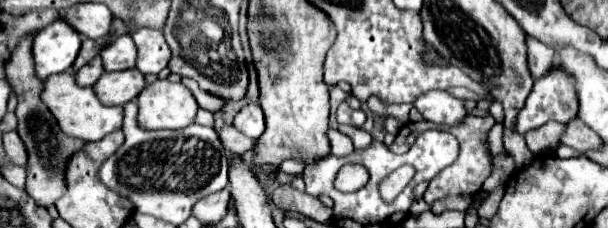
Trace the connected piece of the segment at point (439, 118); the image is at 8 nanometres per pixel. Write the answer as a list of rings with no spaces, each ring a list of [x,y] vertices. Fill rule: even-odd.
[[[432,90],[428,94],[422,94],[420,98],[416,98],[414,106],[420,110],[424,120],[434,124],[458,126],[468,116],[464,102],[444,90]]]

